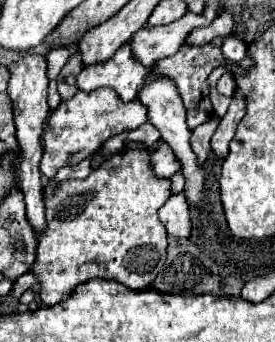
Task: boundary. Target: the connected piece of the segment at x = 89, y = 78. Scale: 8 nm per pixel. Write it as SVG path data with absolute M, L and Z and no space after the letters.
M124 44L108 62L84 66L82 72L78 74L76 84L82 92L92 92L102 86L108 86L116 90L116 94L124 102L130 102L136 98L144 82L144 76L148 72L150 72L148 68L144 68L142 64L136 64L130 44Z

